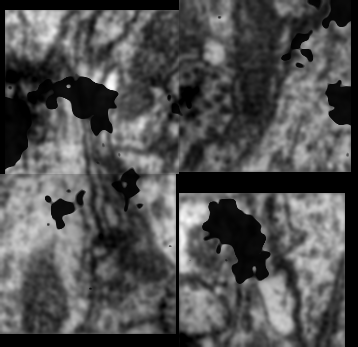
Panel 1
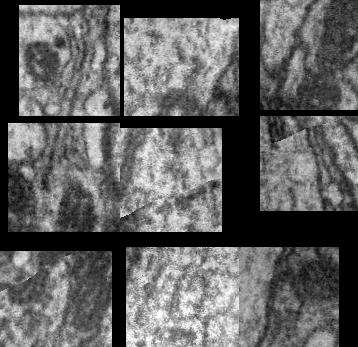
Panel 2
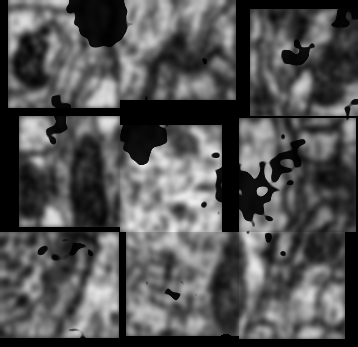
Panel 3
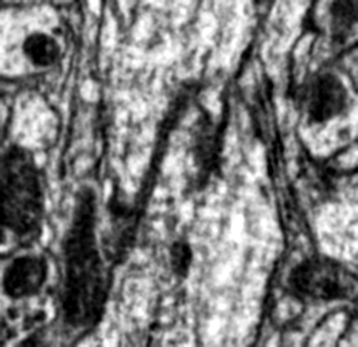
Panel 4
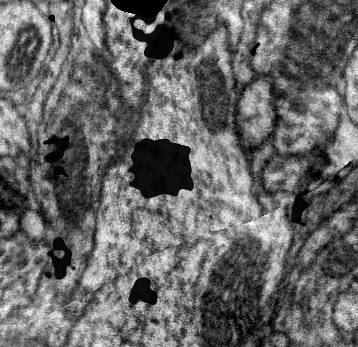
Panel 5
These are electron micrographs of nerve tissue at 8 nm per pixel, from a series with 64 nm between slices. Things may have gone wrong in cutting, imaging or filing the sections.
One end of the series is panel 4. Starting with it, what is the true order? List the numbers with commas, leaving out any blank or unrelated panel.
4, 2, 1, 3, 5

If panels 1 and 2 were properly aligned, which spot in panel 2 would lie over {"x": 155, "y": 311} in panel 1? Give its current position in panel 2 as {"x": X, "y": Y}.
{"x": 327, "y": 331}

